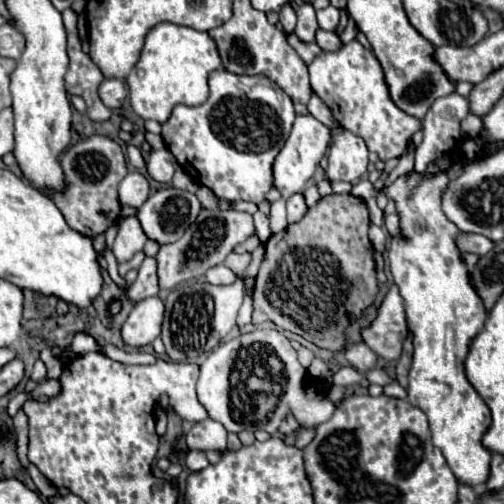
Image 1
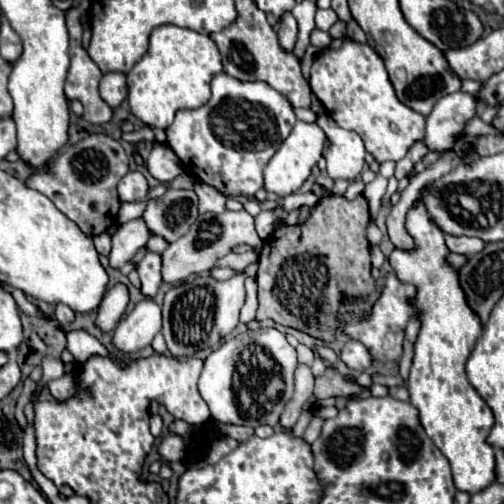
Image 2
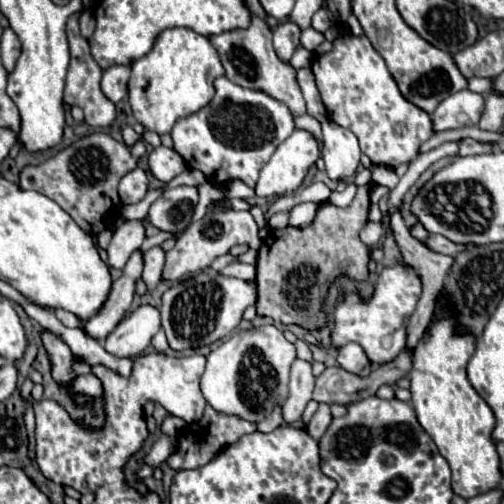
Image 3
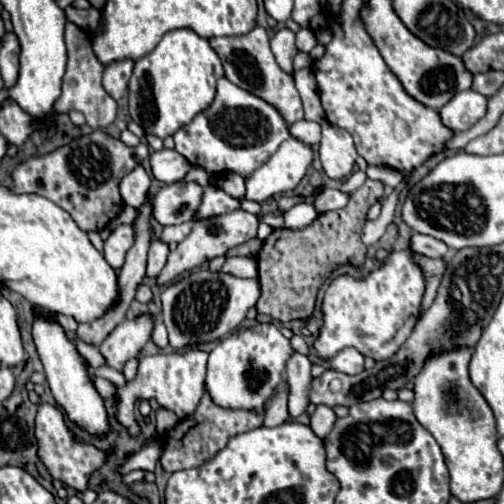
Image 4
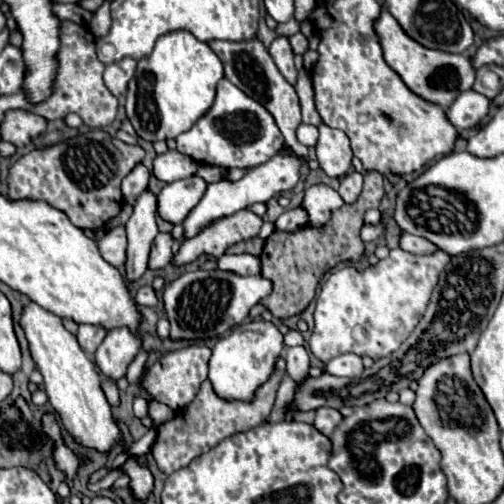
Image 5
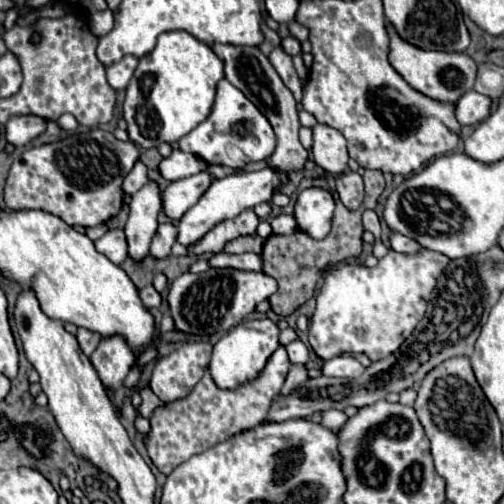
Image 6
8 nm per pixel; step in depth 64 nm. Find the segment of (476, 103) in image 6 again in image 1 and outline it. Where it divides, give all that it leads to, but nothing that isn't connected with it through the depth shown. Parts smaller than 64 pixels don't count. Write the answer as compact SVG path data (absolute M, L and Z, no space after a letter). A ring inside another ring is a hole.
M460 94L438 98L424 116L424 140L416 150L416 172L424 172L430 162L452 152L462 140L460 122L470 114L470 104Z

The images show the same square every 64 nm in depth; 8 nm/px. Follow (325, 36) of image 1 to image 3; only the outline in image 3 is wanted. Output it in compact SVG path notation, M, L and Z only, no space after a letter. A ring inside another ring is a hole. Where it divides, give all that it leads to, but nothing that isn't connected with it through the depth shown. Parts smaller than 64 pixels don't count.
M306 28L300 34L300 46L304 46L306 50L314 50L316 46L320 46L324 42L324 36L320 32L316 32L314 28Z

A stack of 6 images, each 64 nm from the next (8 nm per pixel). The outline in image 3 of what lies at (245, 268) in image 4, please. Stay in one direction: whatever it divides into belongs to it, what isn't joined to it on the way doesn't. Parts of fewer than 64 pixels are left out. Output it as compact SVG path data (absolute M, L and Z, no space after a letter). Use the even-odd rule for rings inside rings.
M230 262L224 270L224 276L234 276L234 278L242 278L242 280L254 280L256 278L256 268L252 264L244 264L244 262Z

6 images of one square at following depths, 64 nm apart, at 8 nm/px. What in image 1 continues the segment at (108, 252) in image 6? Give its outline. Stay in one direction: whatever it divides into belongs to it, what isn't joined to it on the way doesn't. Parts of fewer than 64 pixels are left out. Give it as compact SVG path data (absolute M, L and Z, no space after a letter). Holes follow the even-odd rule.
M136 216L118 222L118 234L112 244L112 252L118 260L118 264L130 260L136 252L140 252L144 248L146 240L148 240L148 236L144 234L140 220Z

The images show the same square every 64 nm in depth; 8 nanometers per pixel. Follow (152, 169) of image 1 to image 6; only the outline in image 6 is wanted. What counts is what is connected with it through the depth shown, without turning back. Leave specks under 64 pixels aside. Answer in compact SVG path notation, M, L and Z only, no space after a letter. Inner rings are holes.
M174 150L168 158L164 158L160 162L160 174L172 182L194 176L206 168L208 168L208 164L204 160L200 160L200 156L182 152L182 150Z

